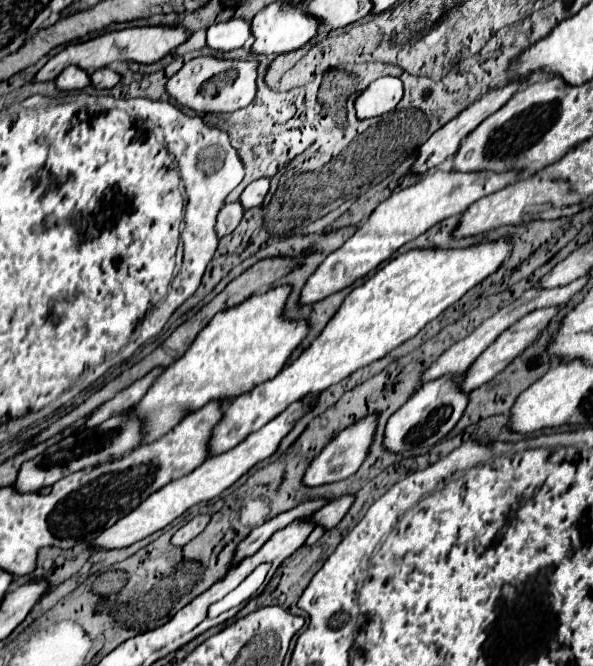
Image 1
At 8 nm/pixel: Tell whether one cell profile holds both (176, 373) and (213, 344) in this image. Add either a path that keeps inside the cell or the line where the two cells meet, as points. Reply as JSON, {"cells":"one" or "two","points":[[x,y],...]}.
{"cells":"one","points":[[204,357]]}

